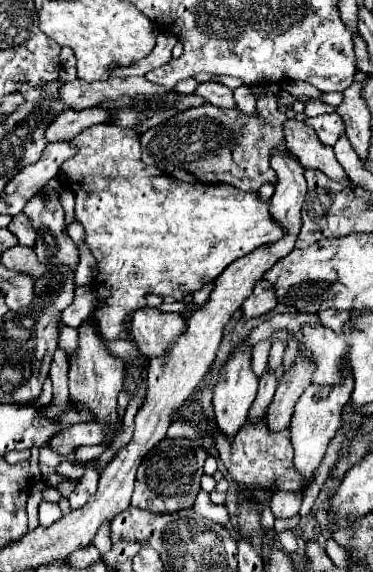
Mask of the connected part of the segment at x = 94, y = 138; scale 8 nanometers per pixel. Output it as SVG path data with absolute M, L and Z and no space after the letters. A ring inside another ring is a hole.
M96 124L82 130L72 142L78 144L80 150L62 164L62 172L68 178L68 188L76 196L76 218L86 230L86 244L98 262L98 304L94 318L104 340L122 338L136 344L126 326L126 316L144 308L144 296L174 296L182 302L186 294L194 294L204 284L214 282L236 258L264 244L272 244L286 234L270 216L268 200L262 200L258 192L244 192L232 184L182 184L166 172L146 166L140 158L140 136L130 128Z

